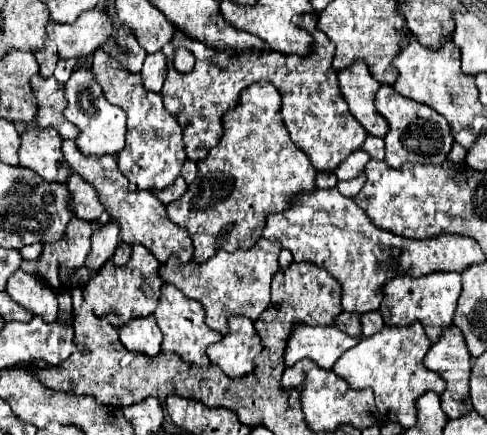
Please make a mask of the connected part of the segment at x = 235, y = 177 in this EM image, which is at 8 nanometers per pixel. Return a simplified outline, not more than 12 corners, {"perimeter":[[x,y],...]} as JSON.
{"perimeter":[[272,84],[248,86],[166,206],[194,260],[316,190]]}

